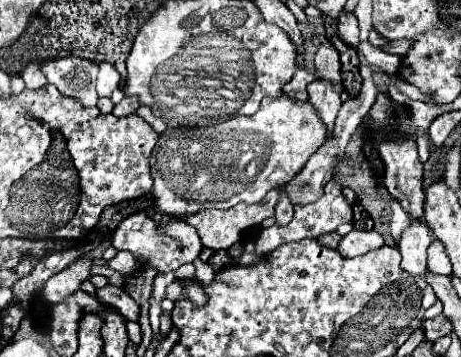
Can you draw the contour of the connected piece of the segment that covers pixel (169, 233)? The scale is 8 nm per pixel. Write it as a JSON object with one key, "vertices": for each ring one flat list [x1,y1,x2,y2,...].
{"vertices":[[136,212,120,222,112,234,112,246,116,250,128,250,136,258,140,270,156,268,158,272,178,270,186,262,194,262,202,252,202,242,196,228,186,224,186,220,170,220,166,224,156,224,144,212]]}

